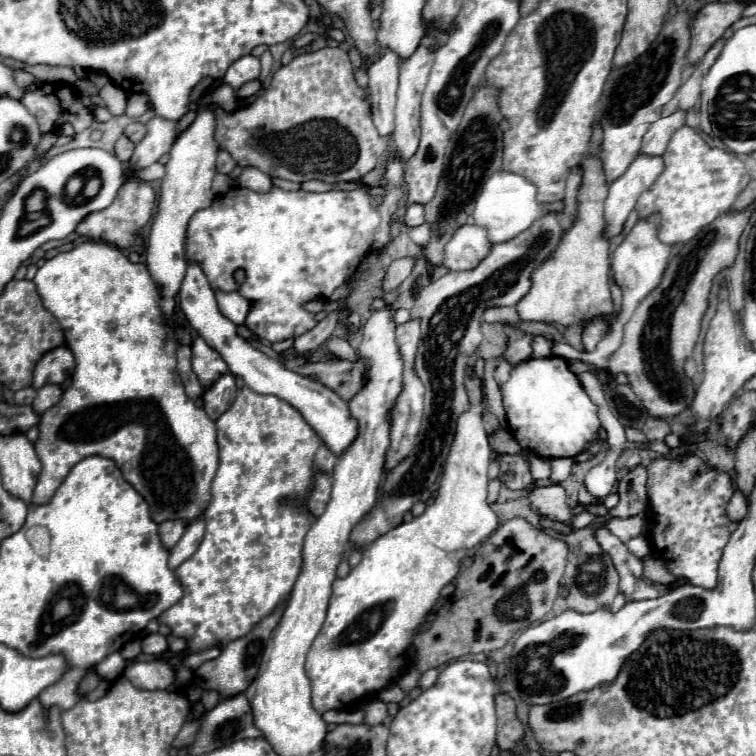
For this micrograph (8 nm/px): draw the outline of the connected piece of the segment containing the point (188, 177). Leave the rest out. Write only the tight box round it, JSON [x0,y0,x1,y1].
[146,109,216,331]

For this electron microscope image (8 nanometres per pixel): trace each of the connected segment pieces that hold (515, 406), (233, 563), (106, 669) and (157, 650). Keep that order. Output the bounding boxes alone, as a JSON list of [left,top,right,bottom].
[[500,355,600,459],[158,385,320,651],[96,653,126,681],[142,633,168,655]]

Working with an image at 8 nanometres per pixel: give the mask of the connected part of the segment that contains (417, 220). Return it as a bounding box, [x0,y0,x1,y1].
[404,203,424,227]

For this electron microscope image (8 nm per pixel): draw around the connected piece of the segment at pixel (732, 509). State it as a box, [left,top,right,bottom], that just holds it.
[726,491,746,521]

